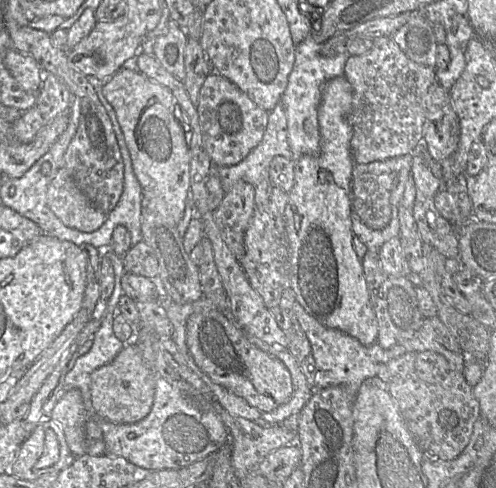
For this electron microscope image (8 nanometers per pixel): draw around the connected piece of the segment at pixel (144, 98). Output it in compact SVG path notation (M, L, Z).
M121 68L104 80L102 94L115 111L130 154L135 177L141 186L142 198L154 198L163 221L169 225L178 225L190 197L190 131L189 126L184 124L184 116L174 95L167 87L149 79L136 69L128 68Z

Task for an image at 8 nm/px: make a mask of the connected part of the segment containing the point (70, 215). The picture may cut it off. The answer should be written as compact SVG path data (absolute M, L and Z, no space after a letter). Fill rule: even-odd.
M64 166L48 186L47 204L65 226L81 232L97 230L108 215L91 204Z

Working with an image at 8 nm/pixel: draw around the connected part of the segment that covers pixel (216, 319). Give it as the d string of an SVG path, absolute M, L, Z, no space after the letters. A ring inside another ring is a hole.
M212 309L191 314L186 323L185 340L203 373L261 412L272 411L290 399L293 385L286 366L252 344L244 330L221 311Z

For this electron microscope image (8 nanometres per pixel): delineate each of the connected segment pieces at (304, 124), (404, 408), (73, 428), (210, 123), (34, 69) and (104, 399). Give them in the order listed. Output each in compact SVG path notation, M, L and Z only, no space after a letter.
M310 35L295 45L295 61L288 77L287 87L280 99L287 118L287 140L294 161L305 154L319 152L318 107L321 101L321 90L328 80L343 76L349 57L348 51L326 54L326 46L315 42Z
M433 351L406 352L387 363L389 370L388 391L398 405L405 425L421 451L430 461L451 461L458 457L469 442L473 425L480 416L479 402L463 373L454 370L447 359Z
M65 389L52 410L51 418L63 429L75 457L87 453L85 425L89 417L80 390Z
M217 72L206 77L196 109L203 145L212 163L220 166L240 163L261 142L269 115L237 85Z
M10 47L3 60L7 69L24 90L38 93L44 72L32 56Z
M128 342L115 359L91 373L91 402L95 413L116 424L135 423L151 411L157 375L145 363L134 342Z

